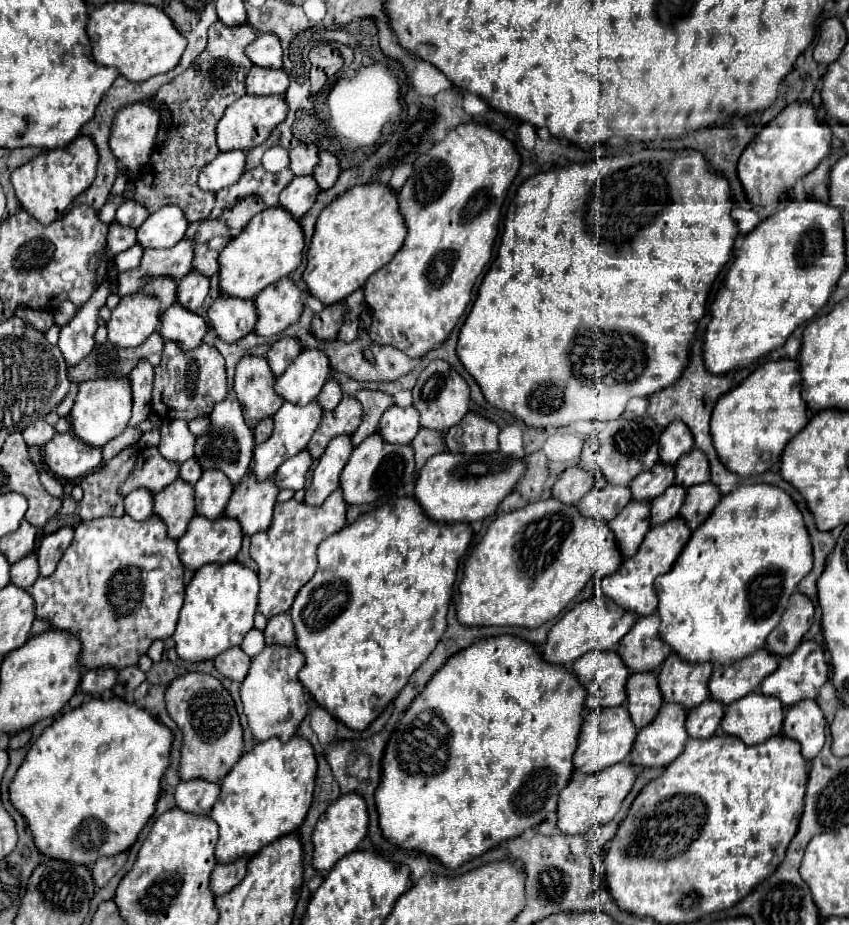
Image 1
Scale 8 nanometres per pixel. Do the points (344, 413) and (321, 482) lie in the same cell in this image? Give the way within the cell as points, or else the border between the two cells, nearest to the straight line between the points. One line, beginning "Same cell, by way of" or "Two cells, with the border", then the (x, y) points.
Two cells, with the border (318, 459), (322, 456), (322, 453), (326, 450), (326, 447), (330, 444), (330, 441), (332, 441), (332, 439), (338, 438), (342, 435), (351, 436)

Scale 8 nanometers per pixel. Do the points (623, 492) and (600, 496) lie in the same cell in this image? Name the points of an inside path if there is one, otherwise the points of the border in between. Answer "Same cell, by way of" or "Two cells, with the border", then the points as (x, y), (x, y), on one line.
Same cell, by way of (611, 491)

